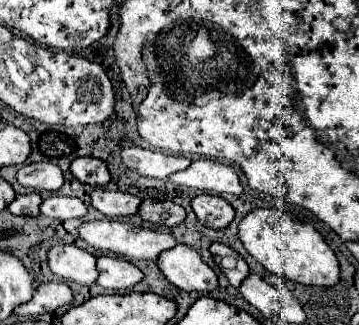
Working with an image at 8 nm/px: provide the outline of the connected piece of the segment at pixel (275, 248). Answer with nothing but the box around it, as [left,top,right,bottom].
[238,209,340,287]

